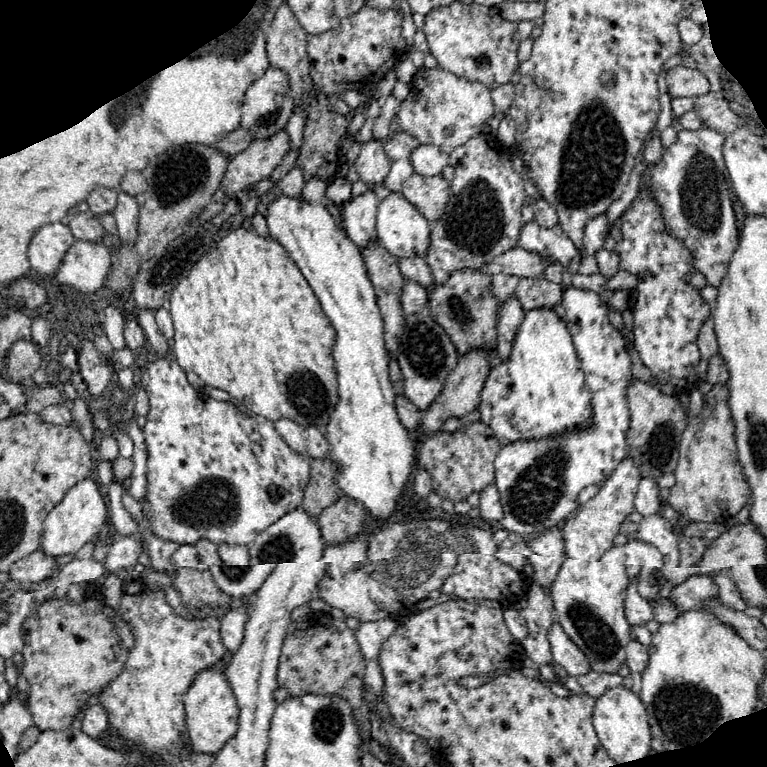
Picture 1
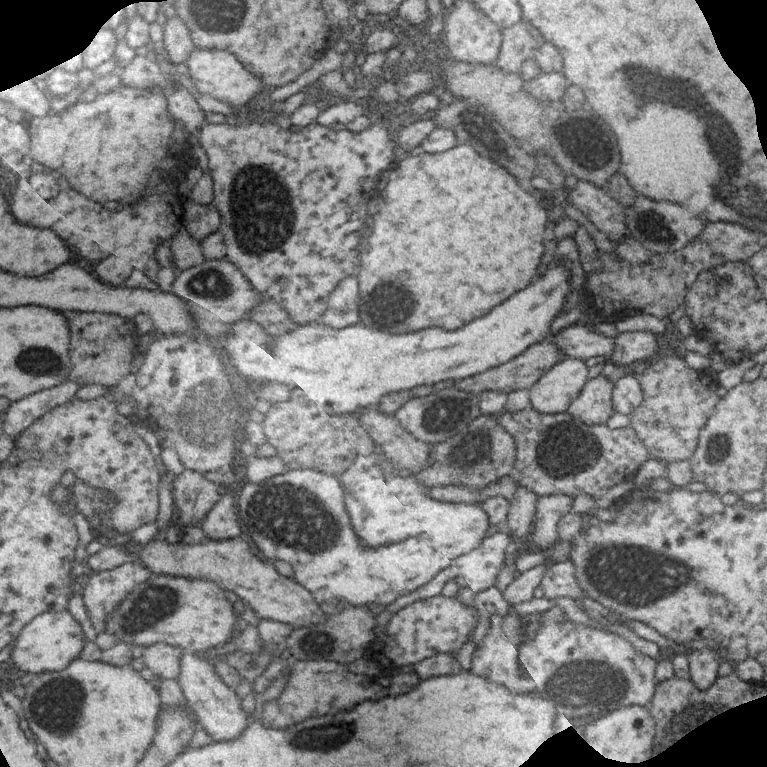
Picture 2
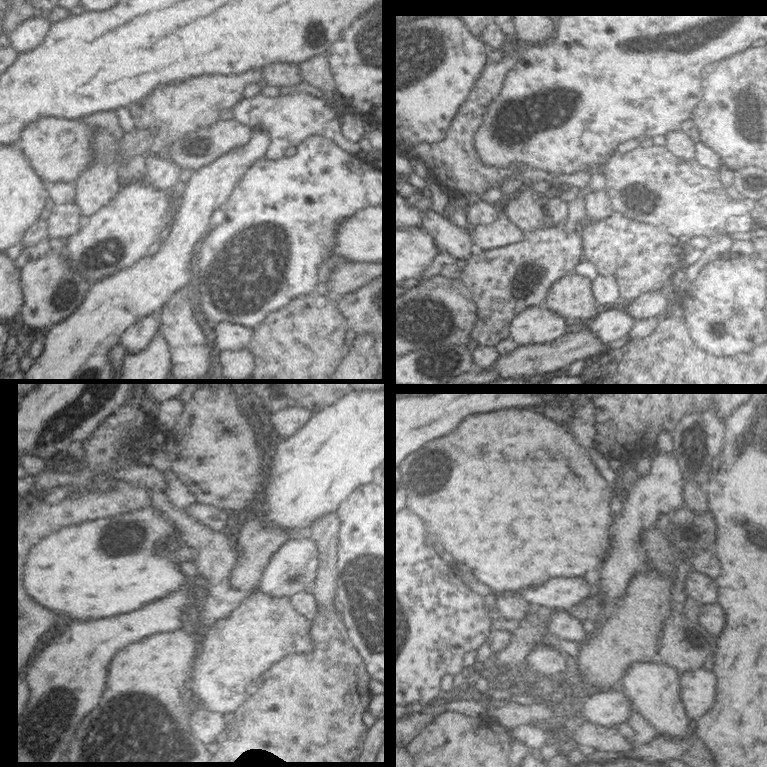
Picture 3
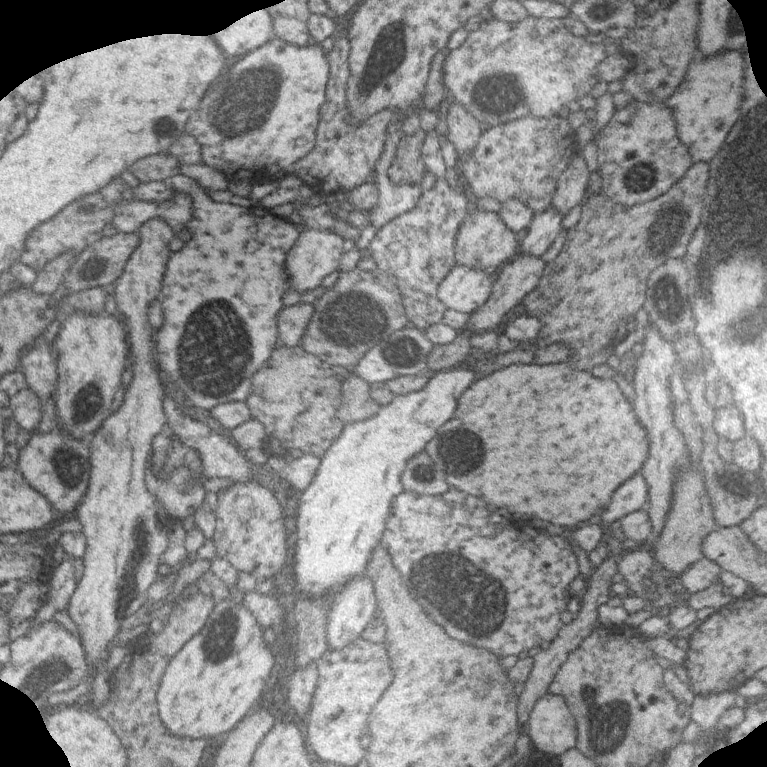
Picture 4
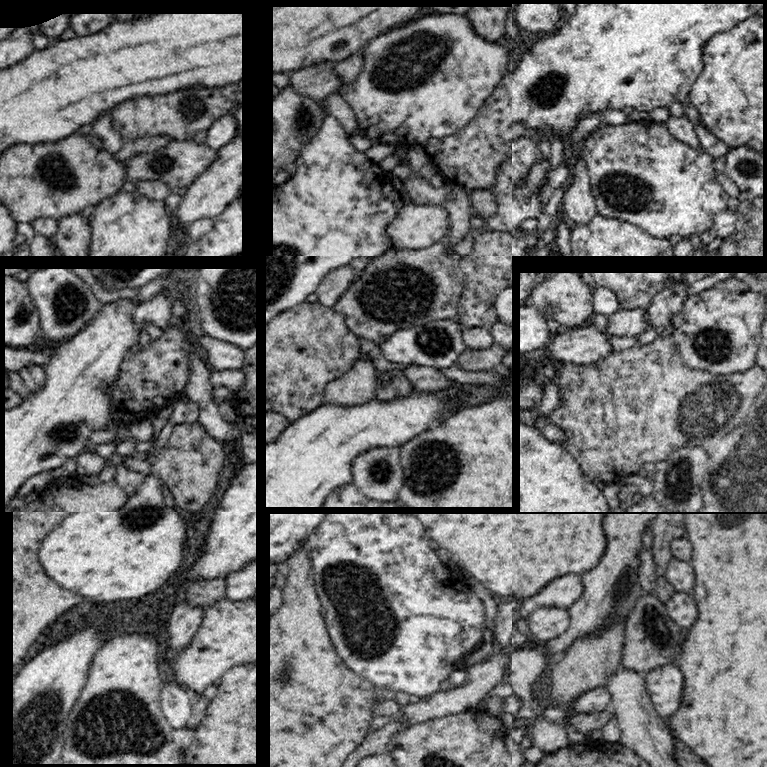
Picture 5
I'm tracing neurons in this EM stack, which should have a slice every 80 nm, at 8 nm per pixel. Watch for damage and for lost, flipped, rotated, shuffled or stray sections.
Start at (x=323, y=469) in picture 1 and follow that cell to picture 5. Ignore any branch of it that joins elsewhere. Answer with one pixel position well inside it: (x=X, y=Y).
(x=287, y=727)

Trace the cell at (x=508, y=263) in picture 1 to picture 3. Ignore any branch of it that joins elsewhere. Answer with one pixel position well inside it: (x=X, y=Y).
(x=459, y=243)

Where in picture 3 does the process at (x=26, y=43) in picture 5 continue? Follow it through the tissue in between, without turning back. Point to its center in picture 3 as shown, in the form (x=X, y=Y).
(x=30, y=34)

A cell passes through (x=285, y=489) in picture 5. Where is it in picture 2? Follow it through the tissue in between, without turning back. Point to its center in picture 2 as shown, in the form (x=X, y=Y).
(x=325, y=370)

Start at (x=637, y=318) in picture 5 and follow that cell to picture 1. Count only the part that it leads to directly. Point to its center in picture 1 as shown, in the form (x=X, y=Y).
(x=357, y=220)

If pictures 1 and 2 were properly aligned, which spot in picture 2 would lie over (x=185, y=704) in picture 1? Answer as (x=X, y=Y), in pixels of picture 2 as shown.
(x=42, y=231)

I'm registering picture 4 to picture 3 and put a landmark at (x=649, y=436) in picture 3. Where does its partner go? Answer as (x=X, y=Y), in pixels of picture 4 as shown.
(x=624, y=310)

